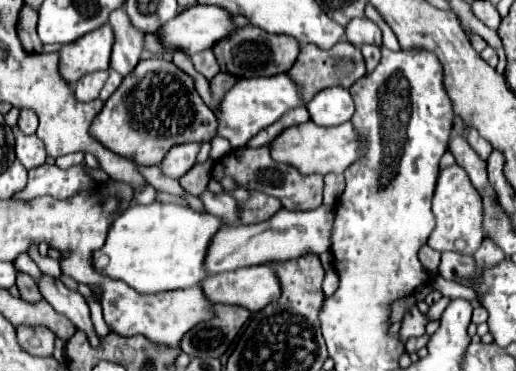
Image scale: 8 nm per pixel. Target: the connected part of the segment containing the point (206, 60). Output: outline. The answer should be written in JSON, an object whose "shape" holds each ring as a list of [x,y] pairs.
{"shape":[[[212,50],[198,52],[198,54],[194,54],[190,60],[192,60],[194,68],[196,68],[196,70],[206,78],[206,80],[210,80],[210,76],[214,76],[214,74],[218,74],[218,72],[220,72],[218,62],[216,62],[216,58],[214,58]]]}

